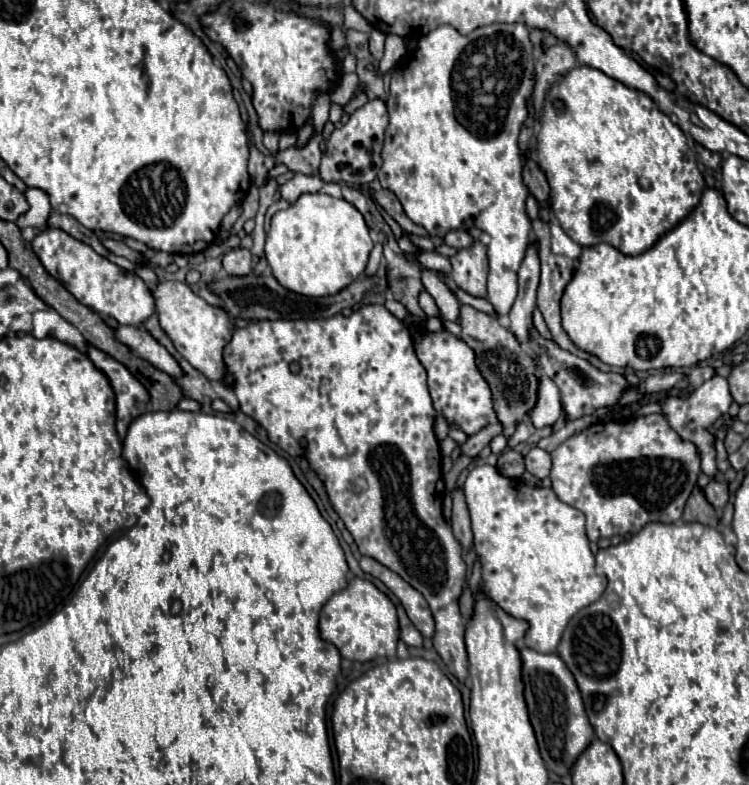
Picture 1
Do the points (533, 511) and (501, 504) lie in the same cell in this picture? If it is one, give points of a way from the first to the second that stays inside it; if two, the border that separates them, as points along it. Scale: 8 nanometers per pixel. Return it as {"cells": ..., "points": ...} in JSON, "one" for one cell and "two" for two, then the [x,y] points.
{"cells":"one","points":[[512,509]]}

